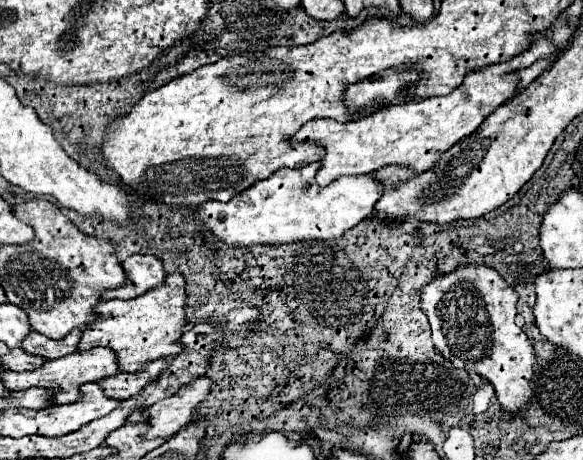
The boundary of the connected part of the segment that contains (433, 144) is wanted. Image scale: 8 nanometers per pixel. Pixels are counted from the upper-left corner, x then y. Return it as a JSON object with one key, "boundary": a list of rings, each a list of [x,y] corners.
{"boundary":[[[538,38],[530,50],[518,54],[516,58],[500,64],[490,64],[466,74],[464,82],[448,96],[434,96],[410,104],[394,104],[380,108],[372,116],[358,118],[352,122],[336,122],[332,118],[318,118],[304,124],[292,138],[292,142],[318,142],[326,148],[322,168],[316,174],[320,186],[328,186],[340,176],[358,176],[380,170],[390,164],[412,166],[416,172],[430,170],[436,166],[442,152],[450,150],[464,136],[470,136],[486,116],[490,116],[498,106],[508,102],[518,90],[518,68],[528,68],[538,58],[550,58],[554,54],[554,44],[550,38]]]}

